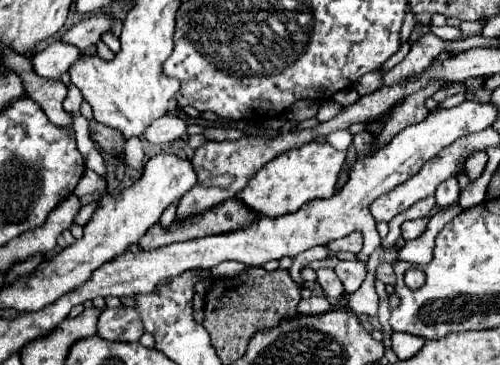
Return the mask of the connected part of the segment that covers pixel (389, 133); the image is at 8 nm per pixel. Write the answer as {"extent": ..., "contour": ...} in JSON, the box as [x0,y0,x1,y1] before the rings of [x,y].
{"extent":[379,82,445,138],"contour":[[[433,82],[433,86],[427,86],[425,90],[419,90],[419,94],[411,94],[409,98],[405,98],[405,102],[397,104],[393,108],[393,118],[379,132],[379,138],[393,138],[397,130],[403,130],[405,126],[421,122],[429,114],[429,110],[425,108],[425,100],[433,96],[443,84],[445,82]]]}

